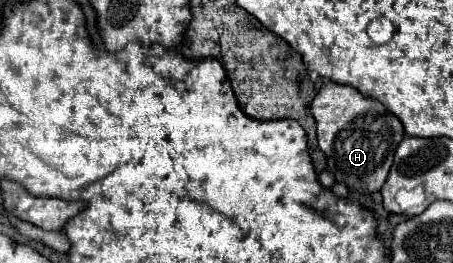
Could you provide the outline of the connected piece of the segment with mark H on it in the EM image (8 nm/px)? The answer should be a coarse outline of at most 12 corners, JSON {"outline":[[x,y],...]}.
{"outline":[[352,86],[312,102],[336,182],[362,194],[388,178],[402,122]]}

